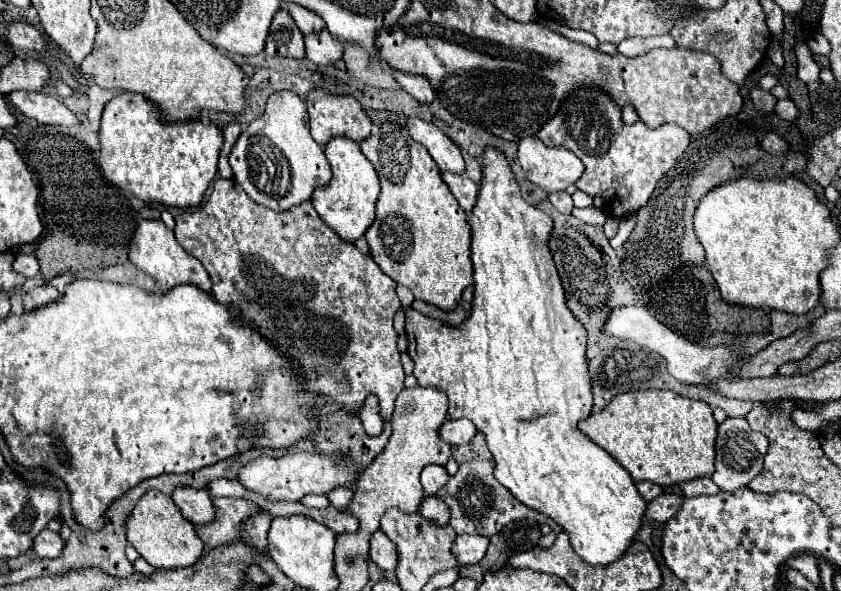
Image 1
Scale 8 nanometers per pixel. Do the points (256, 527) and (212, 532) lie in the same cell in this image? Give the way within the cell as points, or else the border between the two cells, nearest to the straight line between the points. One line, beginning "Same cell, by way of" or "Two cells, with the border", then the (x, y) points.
Two cells, with the border (243, 541), (242, 530), (245, 526), (245, 521), (247, 519), (259, 516), (261, 513), (263, 513), (265, 509)

